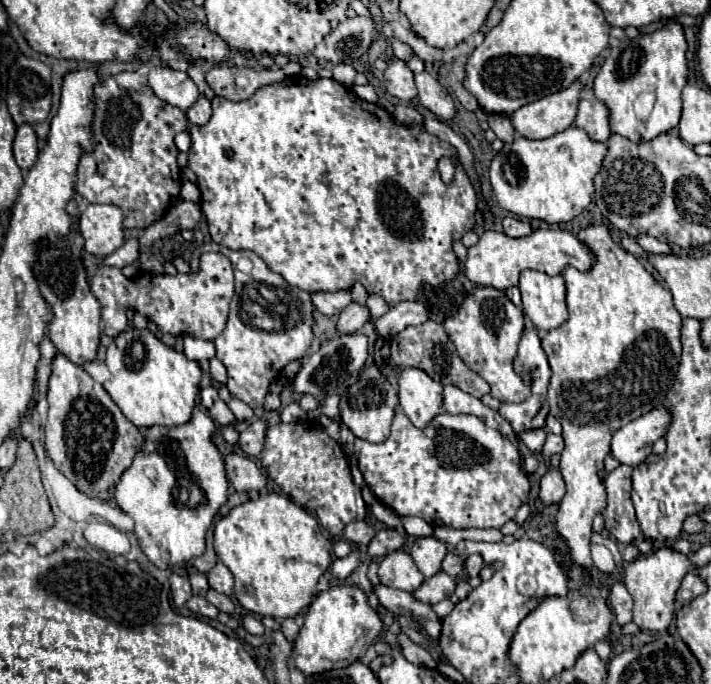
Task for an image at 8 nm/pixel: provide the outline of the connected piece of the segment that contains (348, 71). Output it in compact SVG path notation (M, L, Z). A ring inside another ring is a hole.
M336 65L334 69L332 69L332 73L334 73L334 79L338 81L338 83L342 83L344 87L352 87L354 85L354 77L356 77L356 69L352 67L352 65Z

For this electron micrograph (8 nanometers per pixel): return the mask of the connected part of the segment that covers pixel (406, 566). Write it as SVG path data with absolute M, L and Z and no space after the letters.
M398 549L398 551L380 559L378 577L380 577L382 585L410 591L410 593L414 589L418 589L424 581L424 575L416 569L410 553L404 549Z

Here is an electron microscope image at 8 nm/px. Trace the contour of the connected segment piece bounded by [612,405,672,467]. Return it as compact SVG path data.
M662 405L630 421L612 435L612 455L628 467L638 467L652 453L654 441L668 433L670 421L672 415Z

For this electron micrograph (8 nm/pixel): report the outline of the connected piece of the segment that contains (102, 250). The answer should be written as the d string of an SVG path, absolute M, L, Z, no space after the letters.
M88 205L80 215L84 249L92 255L110 255L124 243L124 215L118 205Z

